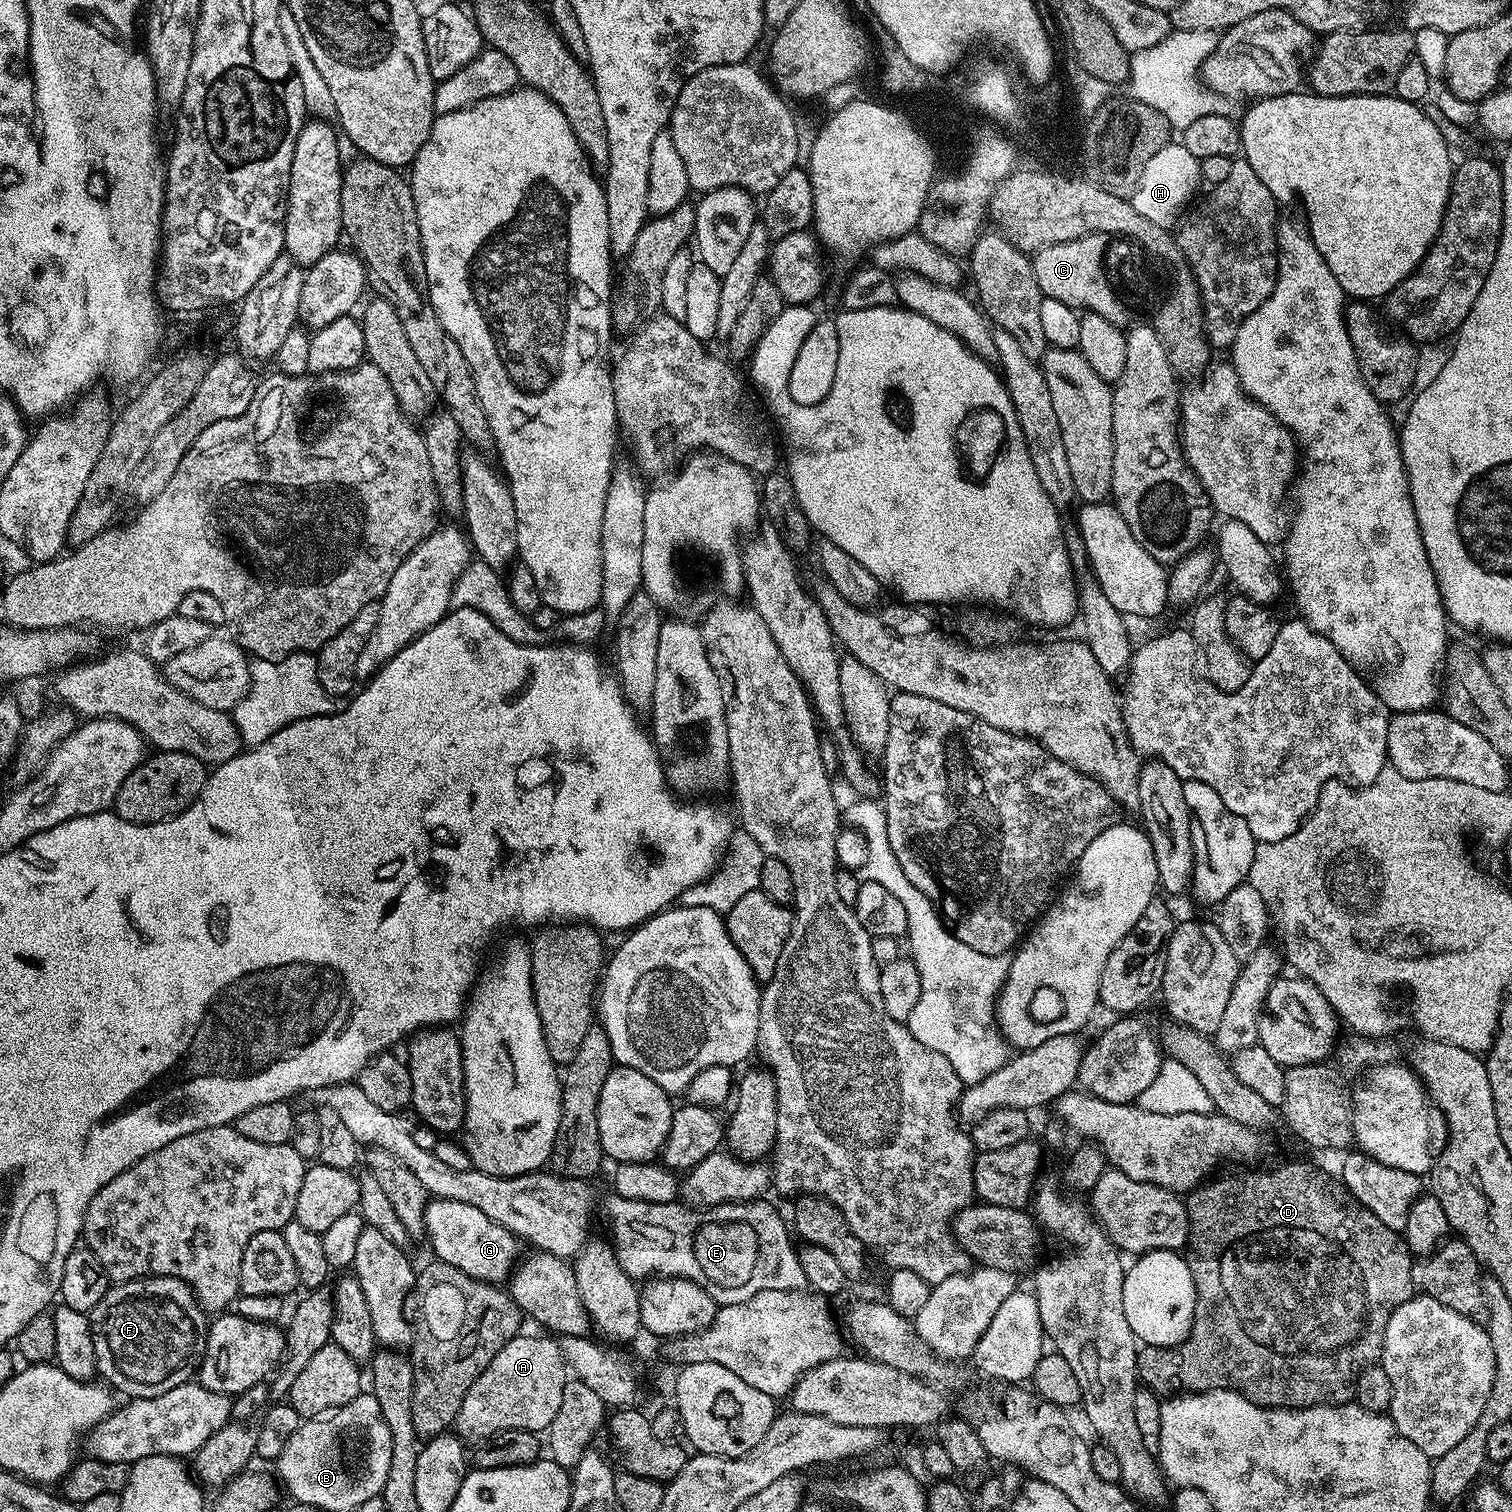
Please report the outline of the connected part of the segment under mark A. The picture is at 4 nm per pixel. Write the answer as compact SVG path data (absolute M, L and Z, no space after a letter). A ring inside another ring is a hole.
M521 1334L506 1342L506 1346L502 1346L502 1350L494 1354L490 1366L486 1366L486 1370L478 1374L470 1390L466 1390L466 1398L462 1398L462 1406L456 1415L454 1432L461 1440L479 1442L502 1430L526 1430L540 1434L548 1429L550 1422L554 1422L554 1414L558 1414L558 1406L562 1406L562 1390L566 1390L570 1372L559 1343L551 1335L540 1335L544 1336Z

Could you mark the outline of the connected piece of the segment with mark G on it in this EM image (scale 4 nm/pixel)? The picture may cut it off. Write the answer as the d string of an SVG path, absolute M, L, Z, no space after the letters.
M429 1199L424 1212L424 1230L435 1259L470 1274L470 1278L485 1280L488 1284L499 1285L507 1281L522 1256L521 1241L513 1232L506 1230L506 1226L498 1226L498 1222L492 1218L486 1218L482 1210L465 1206L463 1202Z

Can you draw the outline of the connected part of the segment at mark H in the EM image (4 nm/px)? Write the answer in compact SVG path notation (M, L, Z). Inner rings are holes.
M1169 142L1158 150L1158 154L1154 154L1154 158L1150 158L1150 162L1146 162L1146 170L1142 170L1142 178L1130 199L1134 210L1138 210L1142 218L1154 222L1154 226L1171 229L1185 215L1186 209L1193 203L1196 187L1201 187L1201 184L1200 161L1186 150L1183 142Z

